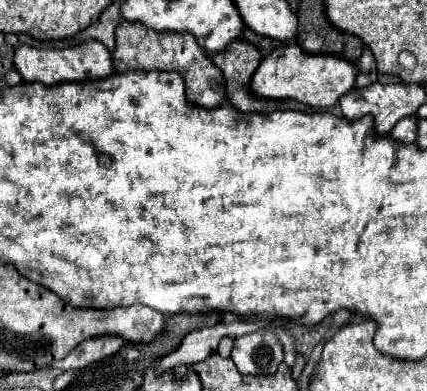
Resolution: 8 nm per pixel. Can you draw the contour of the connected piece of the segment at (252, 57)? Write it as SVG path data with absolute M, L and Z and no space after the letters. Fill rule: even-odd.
M234 39L230 47L226 47L222 53L206 53L224 73L224 79L226 79L226 97L228 101L232 101L232 105L242 111L242 113L270 113L270 111L282 111L282 109L290 109L290 111L304 111L304 113L314 113L314 109L310 109L308 105L304 103L298 103L298 101L270 101L270 99L258 99L250 93L250 79L256 71L256 67L260 65L262 61L262 55L260 51L248 43L248 41L242 41L242 39Z

